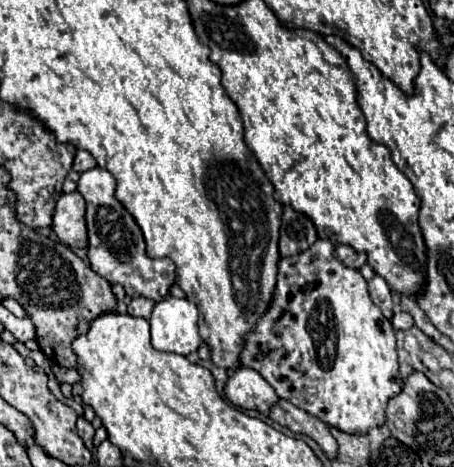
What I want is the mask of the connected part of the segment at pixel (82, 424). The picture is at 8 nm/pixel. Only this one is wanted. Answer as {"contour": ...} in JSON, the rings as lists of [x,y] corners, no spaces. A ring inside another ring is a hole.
{"contour":[[[79,417],[79,421],[77,421],[77,433],[79,433],[79,437],[83,439],[85,447],[87,447],[87,449],[93,449],[93,433],[95,433],[95,429],[93,429],[91,423],[85,421],[83,417]]]}

